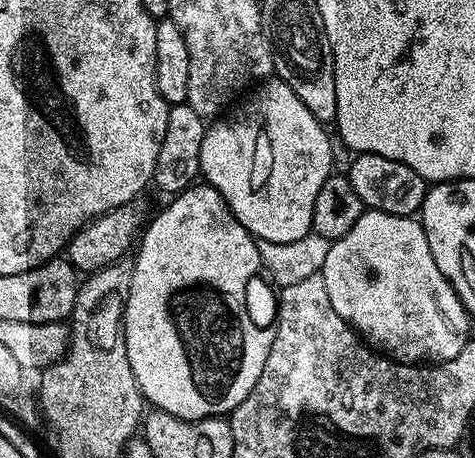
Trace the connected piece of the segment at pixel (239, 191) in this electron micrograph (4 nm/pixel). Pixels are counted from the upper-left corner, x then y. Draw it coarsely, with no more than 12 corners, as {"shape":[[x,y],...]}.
{"shape":[[266,79],[207,128],[201,176],[251,237],[296,243],[331,134]]}

